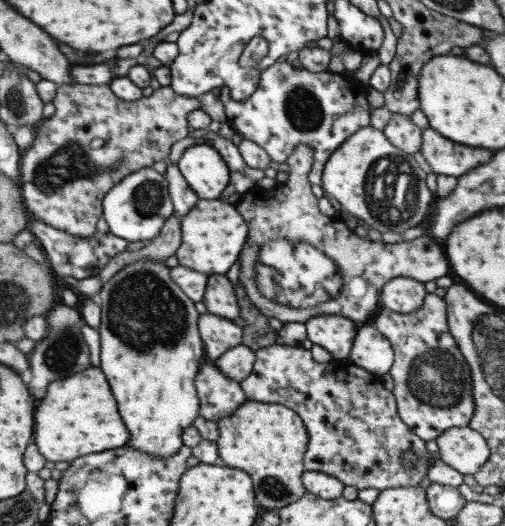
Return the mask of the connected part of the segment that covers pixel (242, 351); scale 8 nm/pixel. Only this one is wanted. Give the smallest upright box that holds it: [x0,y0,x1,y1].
[213,343,255,383]

